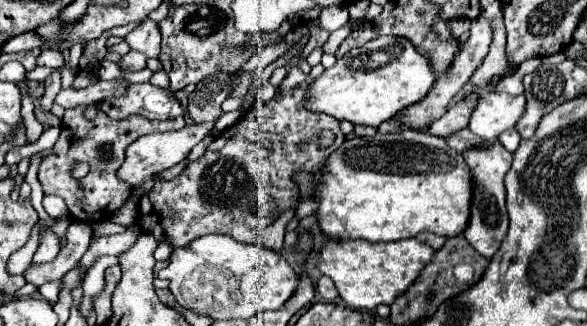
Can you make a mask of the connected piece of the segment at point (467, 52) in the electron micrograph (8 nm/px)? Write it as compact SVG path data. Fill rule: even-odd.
M476 17L476 19L472 21L470 39L464 43L462 51L454 57L452 67L450 67L450 69L448 69L448 71L446 71L446 73L434 83L432 91L430 91L420 103L416 103L416 105L404 109L404 113L400 113L400 117L404 119L404 125L414 127L414 129L422 129L422 127L428 127L432 121L440 119L440 117L446 113L446 109L448 109L452 97L456 95L456 91L462 89L462 85L472 77L472 73L476 71L476 67L478 67L478 65L484 61L484 57L488 55L488 47L490 47L490 43L492 43L492 27L490 27L490 21L484 19L484 17Z

